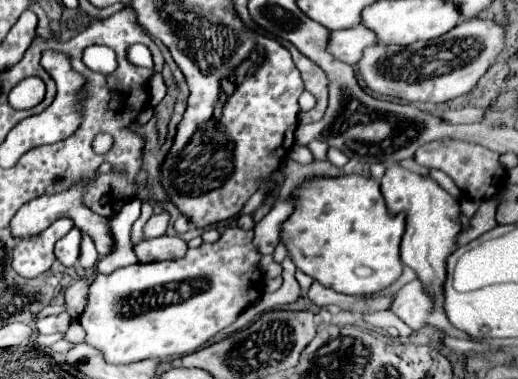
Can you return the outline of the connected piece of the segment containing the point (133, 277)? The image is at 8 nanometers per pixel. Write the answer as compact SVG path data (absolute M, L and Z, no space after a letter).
M232 227L232 229L226 229L220 237L220 241L216 243L204 243L202 247L198 249L188 249L186 257L182 259L176 259L176 261L156 261L156 263L134 263L134 265L128 265L128 267L122 267L122 269L116 269L114 273L110 275L102 275L102 273L96 273L90 289L88 289L88 299L86 299L86 307L82 311L82 315L78 317L82 329L86 331L86 337L84 337L84 343L96 347L102 351L104 359L108 359L108 363L132 363L132 361L142 361L142 359L176 359L180 355L188 355L188 353L194 353L196 349L200 349L202 345L206 345L206 341L210 337L214 337L218 331L230 327L236 317L248 307L252 305L260 295L262 295L262 287L264 287L264 281L262 281L262 273L258 269L258 261L260 261L260 255L254 253L252 245L252 231L242 231L238 227Z

